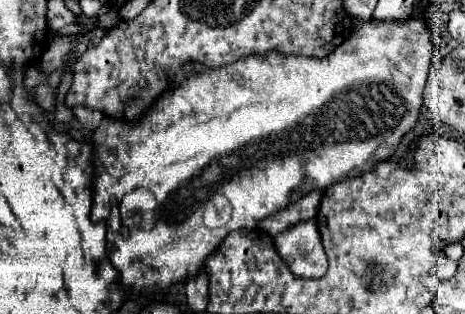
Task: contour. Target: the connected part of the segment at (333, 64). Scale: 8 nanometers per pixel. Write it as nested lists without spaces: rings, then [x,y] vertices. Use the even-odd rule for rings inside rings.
[[[409,17],[405,21],[375,21],[375,19],[371,19],[371,21],[365,21],[357,31],[353,31],[351,37],[345,43],[341,43],[335,51],[331,51],[327,57],[315,59],[315,57],[303,57],[303,55],[283,55],[279,51],[269,51],[263,55],[255,53],[249,57],[241,57],[231,65],[223,65],[217,69],[203,69],[201,73],[189,75],[179,87],[169,89],[163,95],[159,95],[157,101],[137,121],[117,121],[117,119],[105,117],[93,133],[95,179],[93,179],[93,209],[91,209],[91,213],[97,213],[97,219],[109,221],[111,201],[113,201],[111,197],[115,197],[117,203],[121,203],[125,193],[141,189],[141,187],[149,189],[157,199],[157,221],[151,229],[125,229],[123,237],[121,235],[115,237],[109,233],[107,259],[119,271],[119,285],[129,289],[129,293],[133,296],[144,294],[149,297],[157,294],[158,291],[169,289],[171,285],[193,279],[205,267],[207,257],[219,247],[221,239],[225,239],[231,231],[243,231],[243,229],[253,231],[261,219],[271,217],[277,211],[285,209],[287,205],[299,201],[303,195],[311,193],[311,189],[325,191],[339,181],[347,181],[347,179],[353,179],[357,175],[365,175],[365,173],[373,171],[373,167],[377,163],[385,161],[387,157],[391,157],[397,151],[397,145],[401,143],[403,135],[415,127],[415,123],[419,119],[419,109],[423,103],[423,87],[427,81],[431,55],[433,55],[433,41],[429,35],[429,27],[425,27],[423,19],[413,19],[413,17]],[[215,195],[221,195],[229,201],[231,217],[223,227],[211,229],[205,225],[203,213],[205,213],[207,203]]]

